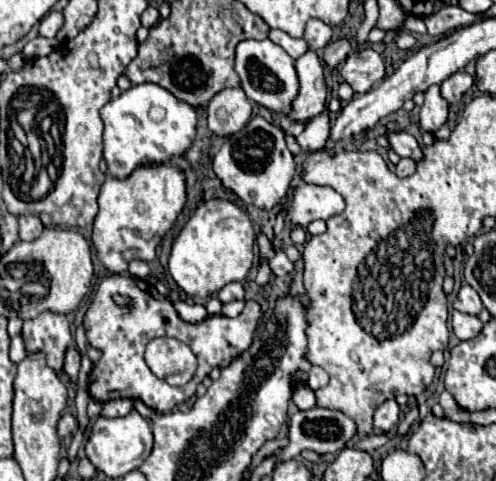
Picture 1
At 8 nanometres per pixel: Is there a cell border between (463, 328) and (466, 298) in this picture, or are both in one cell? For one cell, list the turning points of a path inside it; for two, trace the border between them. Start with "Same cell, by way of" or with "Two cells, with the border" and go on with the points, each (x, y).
Two cells, with the border (455, 310), (462, 311), (463, 313), (468, 313), (469, 315), (478, 316)

